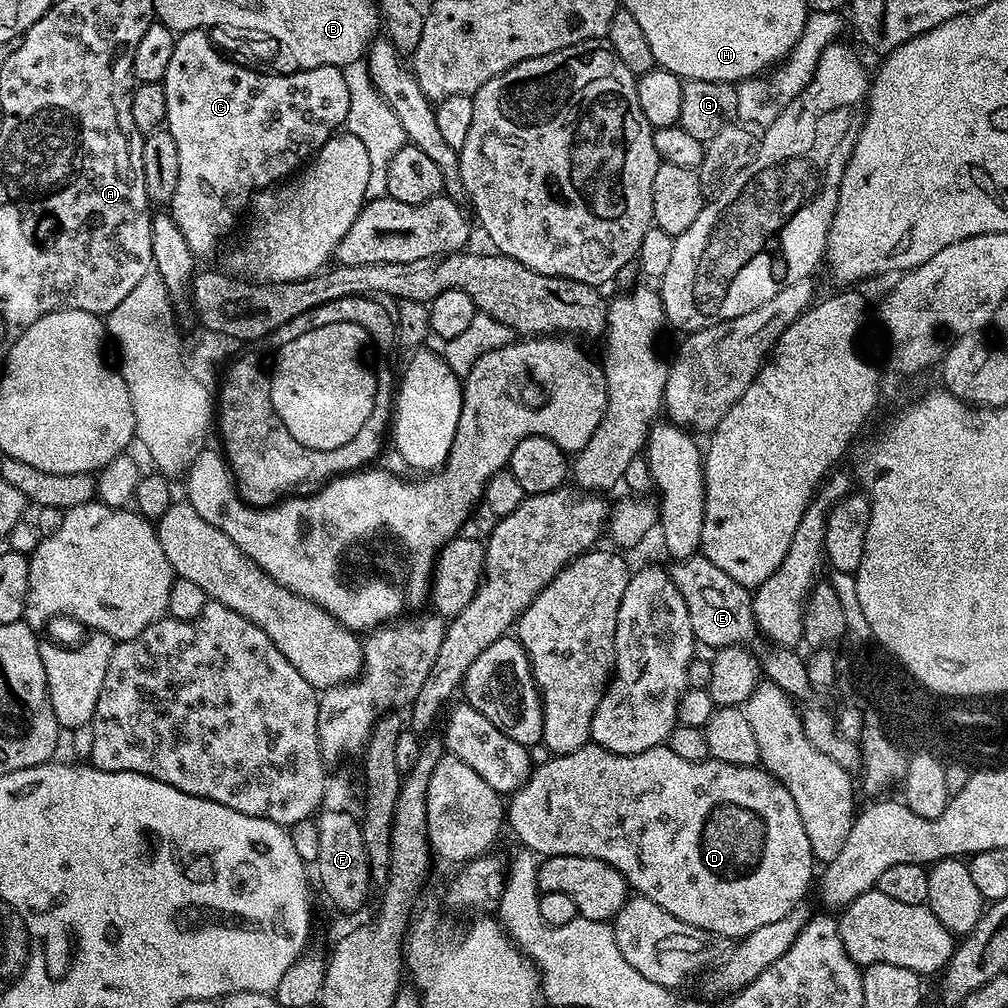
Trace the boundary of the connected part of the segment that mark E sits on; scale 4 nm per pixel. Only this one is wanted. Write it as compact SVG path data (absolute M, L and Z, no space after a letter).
M702 554L675 561L669 567L669 576L686 603L691 630L697 642L719 650L748 644L754 634L757 635L751 591L734 581L730 575L723 573Z

